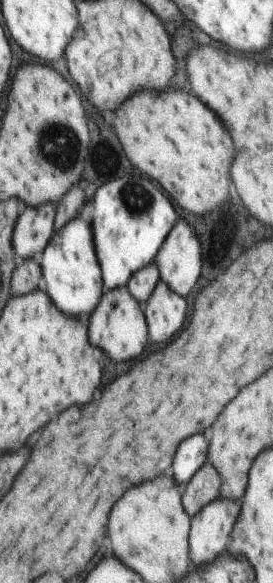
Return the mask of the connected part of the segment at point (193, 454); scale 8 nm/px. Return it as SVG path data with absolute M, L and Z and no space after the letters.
M193 435L193 439L185 439L185 443L181 443L181 451L177 451L171 471L171 477L180 488L206 463L205 449L207 445L201 435Z

